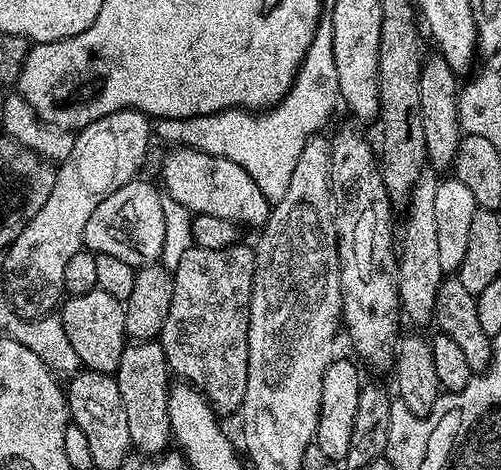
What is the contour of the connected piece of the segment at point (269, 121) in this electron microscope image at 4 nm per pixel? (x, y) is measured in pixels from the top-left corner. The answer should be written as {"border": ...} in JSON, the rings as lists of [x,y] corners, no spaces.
{"border":[[[324,17],[316,27],[314,41],[304,54],[292,88],[275,107],[259,113],[233,109],[213,115],[199,115],[193,119],[162,119],[155,124],[154,131],[166,142],[172,143],[168,145],[191,147],[194,151],[217,155],[234,161],[234,165],[242,165],[258,189],[262,189],[269,204],[275,205],[286,197],[286,189],[290,189],[290,175],[294,173],[302,147],[311,135],[325,130],[332,110],[340,102],[338,65],[334,59],[334,21]]]}

